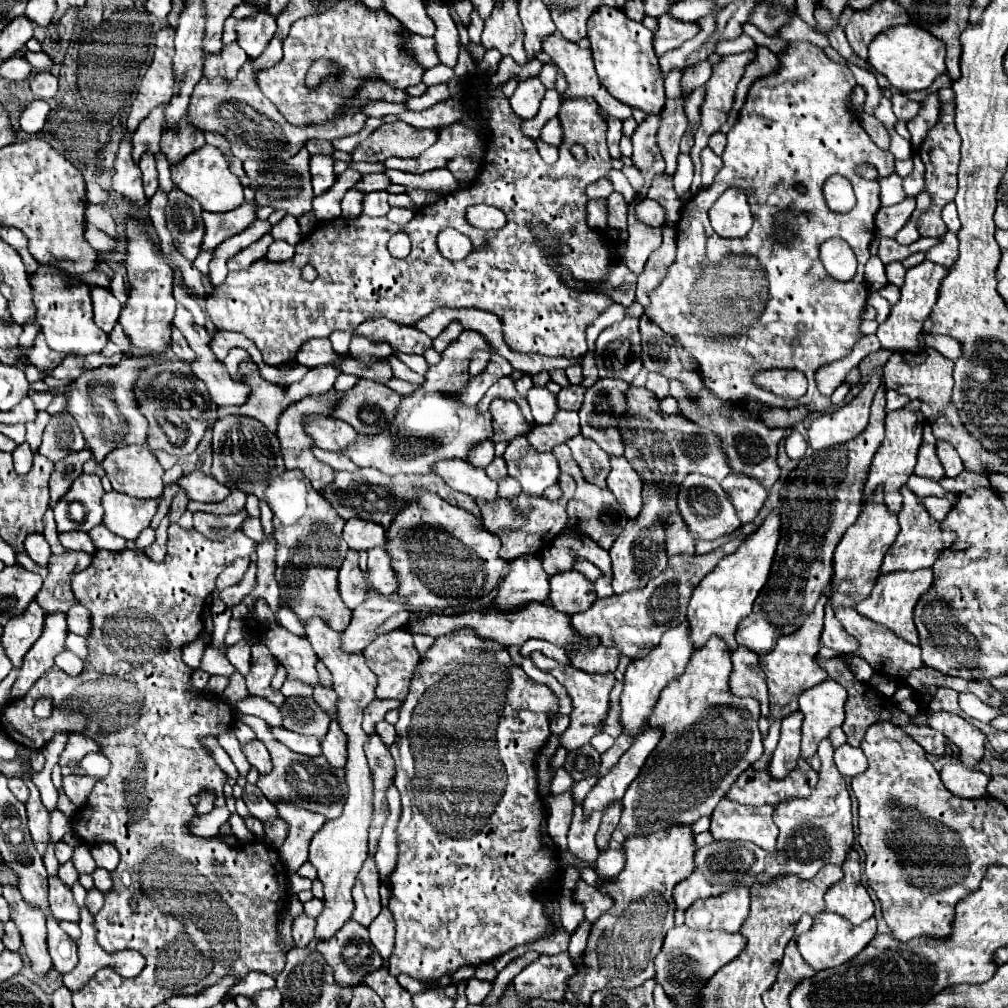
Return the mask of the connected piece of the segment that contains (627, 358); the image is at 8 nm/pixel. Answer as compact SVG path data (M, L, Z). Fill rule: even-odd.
M633 303L626 310L625 319L602 330L596 340L596 364L600 378L618 378L632 382L642 368L639 319L644 314L642 306Z

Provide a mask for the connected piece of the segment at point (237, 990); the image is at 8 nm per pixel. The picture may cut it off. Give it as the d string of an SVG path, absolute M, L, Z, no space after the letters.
M252 971L246 978L242 978L242 982L238 982L234 988L230 988L220 1002L222 1004L232 1002L240 994L242 996L248 996L248 998L254 998L256 992L260 992L264 988L274 988L274 986L276 986L276 981L270 976L266 976L264 972Z

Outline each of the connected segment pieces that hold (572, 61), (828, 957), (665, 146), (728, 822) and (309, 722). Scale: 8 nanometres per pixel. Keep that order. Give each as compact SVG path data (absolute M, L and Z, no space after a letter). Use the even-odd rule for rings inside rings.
M550 34L550 38L546 38L546 42L542 42L542 50L558 64L558 68L564 72L566 80L568 80L568 90L564 96L570 98L594 98L606 112L608 116L614 116L618 120L626 120L632 116L630 106L622 106L622 102L614 102L614 98L610 98L610 94L606 94L606 88L598 82L594 64L592 64L592 54L588 48L578 46L576 42L570 42L566 38L558 38L558 34Z
M824 912L820 916L814 918L814 926L808 934L802 934L796 944L798 944L798 952L802 954L804 962L808 966L812 966L814 970L824 970L824 968L832 968L832 966L842 966L844 962L848 962L850 958L854 958L860 950L864 950L868 946L868 942L874 938L876 934L876 918L868 918L866 922L854 926L850 922L846 922L842 916L832 914L832 912Z
M668 100L664 110L662 110L662 120L660 120L660 128L656 134L658 140L658 148L666 160L666 174L674 174L676 170L676 158L678 158L678 144L682 134L688 128L688 120L684 116L684 106L682 100L674 102Z
M724 796L714 808L710 834L714 840L748 840L766 850L774 850L778 828L772 820L774 806L746 806Z
M290 696L288 702L290 704L280 708L284 716L284 728L306 736L316 736L322 740L324 734L328 732L330 718L322 714L316 702L312 698L300 698L300 696Z

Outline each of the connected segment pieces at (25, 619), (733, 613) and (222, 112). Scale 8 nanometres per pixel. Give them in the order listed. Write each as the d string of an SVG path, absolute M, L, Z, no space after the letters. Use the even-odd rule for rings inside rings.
M30 602L26 614L8 620L8 624L4 626L2 646L6 648L6 654L14 666L22 664L24 654L40 638L42 626L44 626L44 610L36 602Z
M770 514L764 520L764 524L754 534L750 534L750 538L734 554L722 558L720 564L694 588L688 606L688 622L690 622L688 632L694 650L700 650L712 636L722 638L730 650L738 646L734 640L736 626L742 618L750 614L758 592L768 580L778 536L780 536L780 518L776 514Z
M248 58L246 66L242 66L234 82L224 82L224 78L202 78L196 84L188 106L188 118L192 126L196 126L202 132L218 132L226 136L226 140L232 146L232 154L240 160L286 160L294 156L306 140L334 140L358 132L366 120L366 114L360 112L366 100L403 103L409 97L406 90L396 89L378 78L368 78L356 90L354 96L346 100L342 108L342 118L334 118L334 122L322 122L322 126L290 126L290 122L282 118L280 110L262 94L254 72L254 58Z

